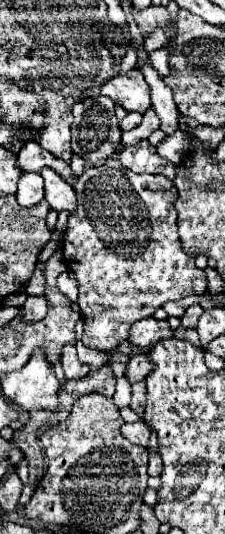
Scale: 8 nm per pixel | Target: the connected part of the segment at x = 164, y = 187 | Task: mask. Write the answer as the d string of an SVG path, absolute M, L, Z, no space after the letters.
M37 140L23 144L17 154L17 166L23 172L41 172L43 168L55 170L77 194L77 214L69 216L67 230L63 236L63 258L67 268L75 274L79 282L79 306L85 314L83 344L95 350L111 352L119 342L127 340L129 328L133 322L153 316L157 308L171 300L183 300L191 294L205 294L207 282L205 272L195 266L195 256L183 248L183 242L177 232L177 190L173 182L161 176L135 174L119 164L119 160L107 158L103 166L87 166L81 176L73 176L71 166L49 154L39 146Z

